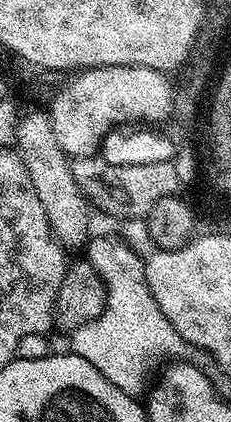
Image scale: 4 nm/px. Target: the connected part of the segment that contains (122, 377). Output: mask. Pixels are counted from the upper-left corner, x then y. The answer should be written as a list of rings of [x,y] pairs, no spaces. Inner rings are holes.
[[[100,234],[97,238],[92,236],[87,239],[87,250],[86,261],[107,284],[108,304],[102,316],[71,331],[71,353],[82,356],[82,360],[90,360],[90,364],[94,364],[94,368],[98,368],[110,384],[118,384],[122,392],[143,395],[146,390],[144,358],[164,358],[167,354],[176,354],[180,349],[185,349],[186,343],[182,336],[178,336],[174,324],[166,320],[162,308],[158,308],[158,300],[148,287],[145,259],[131,245],[127,246],[112,234]]]

